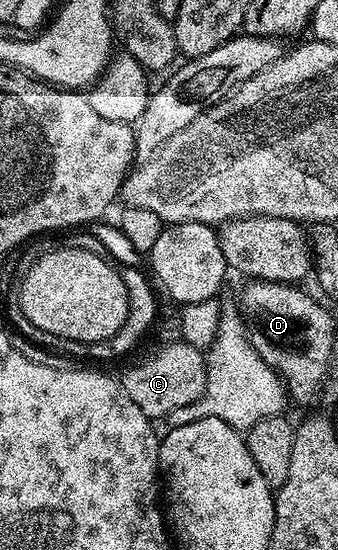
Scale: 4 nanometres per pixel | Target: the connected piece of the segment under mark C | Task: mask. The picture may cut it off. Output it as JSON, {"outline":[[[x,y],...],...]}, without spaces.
{"outline":[[[177,342],[168,344],[161,352],[153,354],[149,360],[136,364],[125,376],[122,383],[126,394],[130,394],[130,402],[142,410],[150,418],[167,418],[174,410],[182,406],[190,406],[204,392],[206,386],[206,356],[203,351],[189,344]]]}

